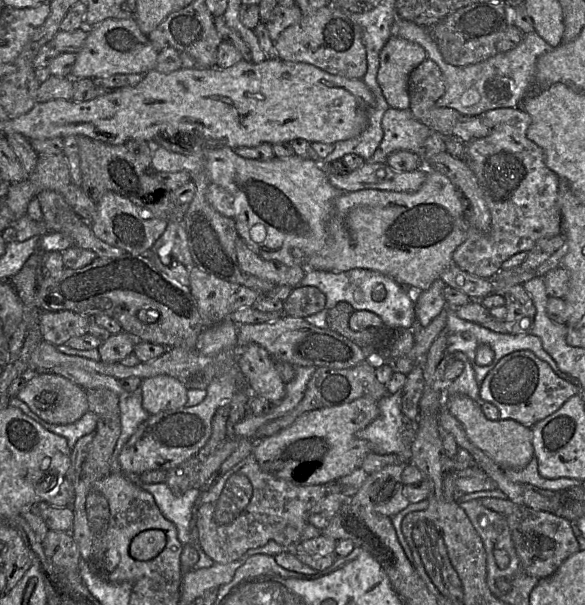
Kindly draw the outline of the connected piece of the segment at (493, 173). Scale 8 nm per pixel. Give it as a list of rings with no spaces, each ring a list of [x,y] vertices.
[[[518,106],[489,110],[479,117],[489,128],[489,134],[467,144],[464,161],[475,174],[482,189],[491,214],[491,228],[489,232],[483,233],[469,225],[465,241],[453,254],[453,262],[472,275],[490,279],[513,255],[529,252],[540,239],[563,234],[562,216],[558,201],[558,177],[546,166],[543,150],[526,136],[532,122],[530,115]]]

